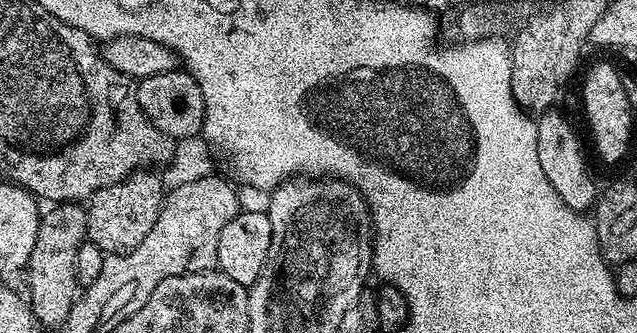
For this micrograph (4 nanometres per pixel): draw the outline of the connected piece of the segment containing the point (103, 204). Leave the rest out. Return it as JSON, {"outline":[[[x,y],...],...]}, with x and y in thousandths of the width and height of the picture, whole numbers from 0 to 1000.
{"outline":[[[221,502],[212,517],[190,529],[157,565],[135,604],[138,634],[138,709],[166,766],[203,760],[235,706],[235,682],[248,670],[251,625],[257,616],[261,565],[257,544],[237,505]]]}

